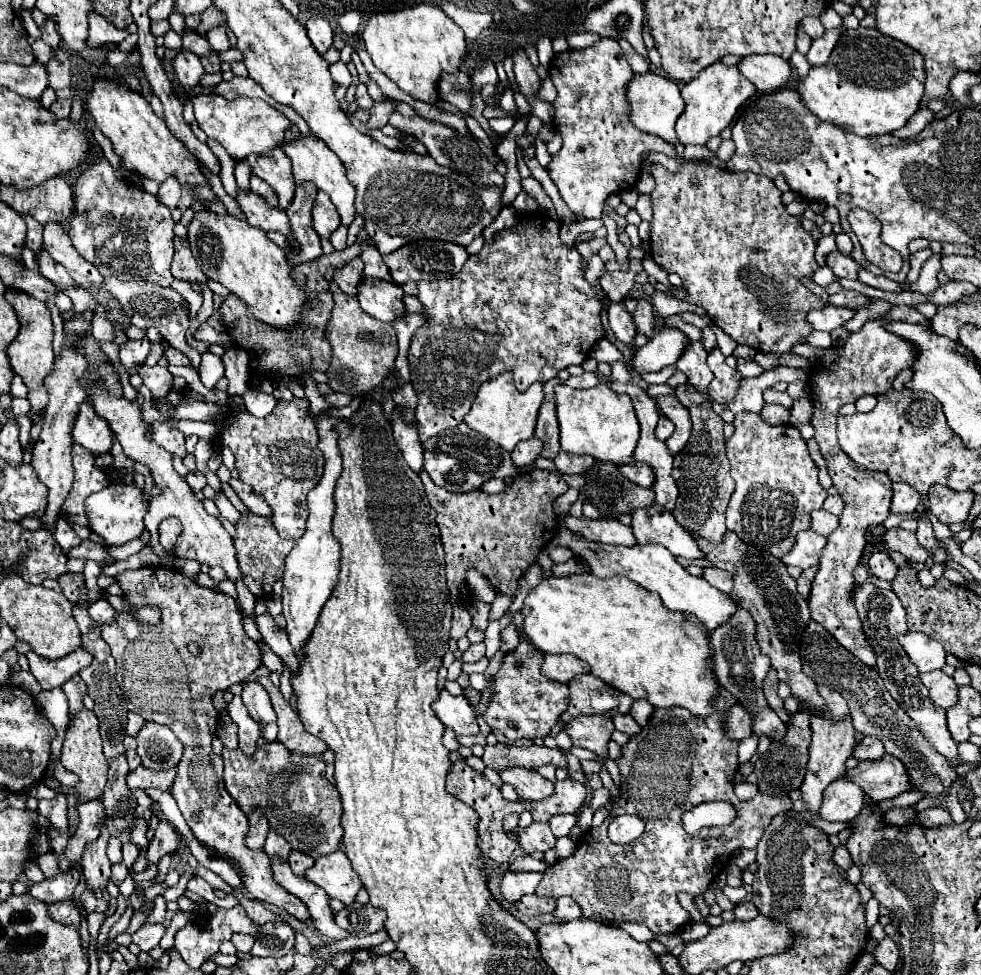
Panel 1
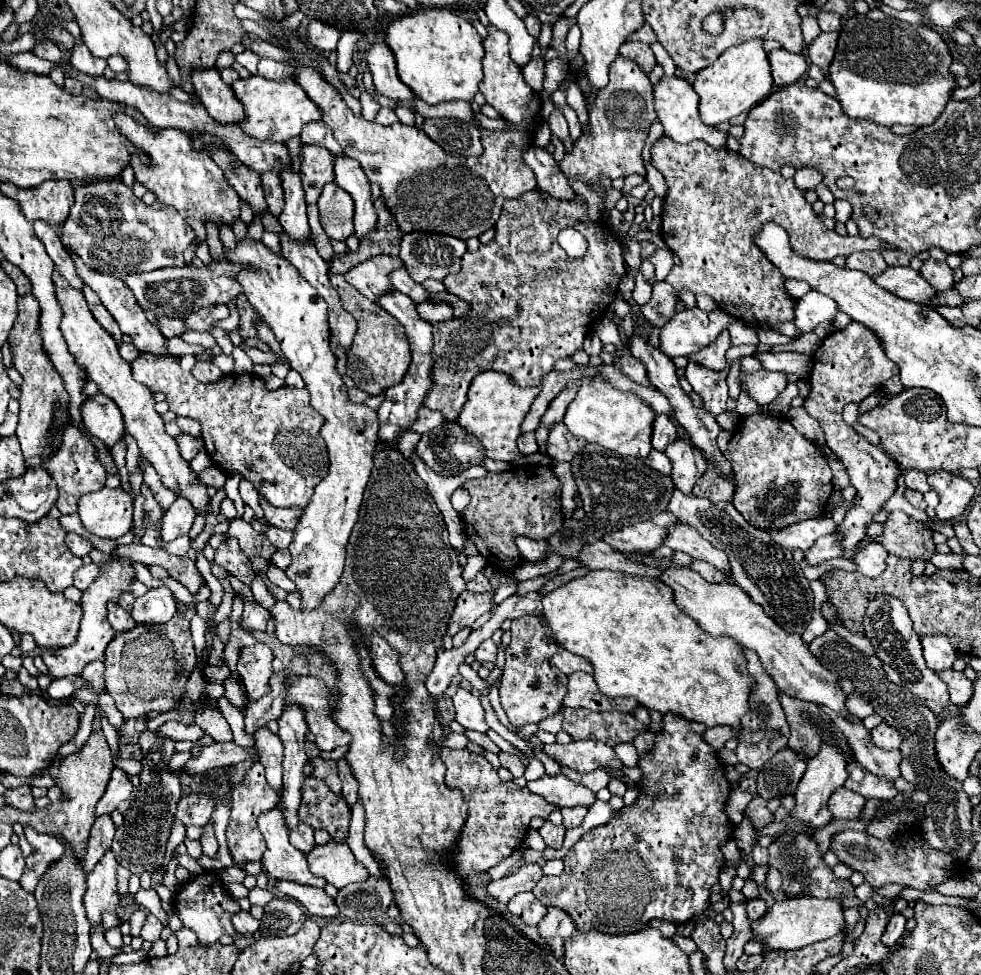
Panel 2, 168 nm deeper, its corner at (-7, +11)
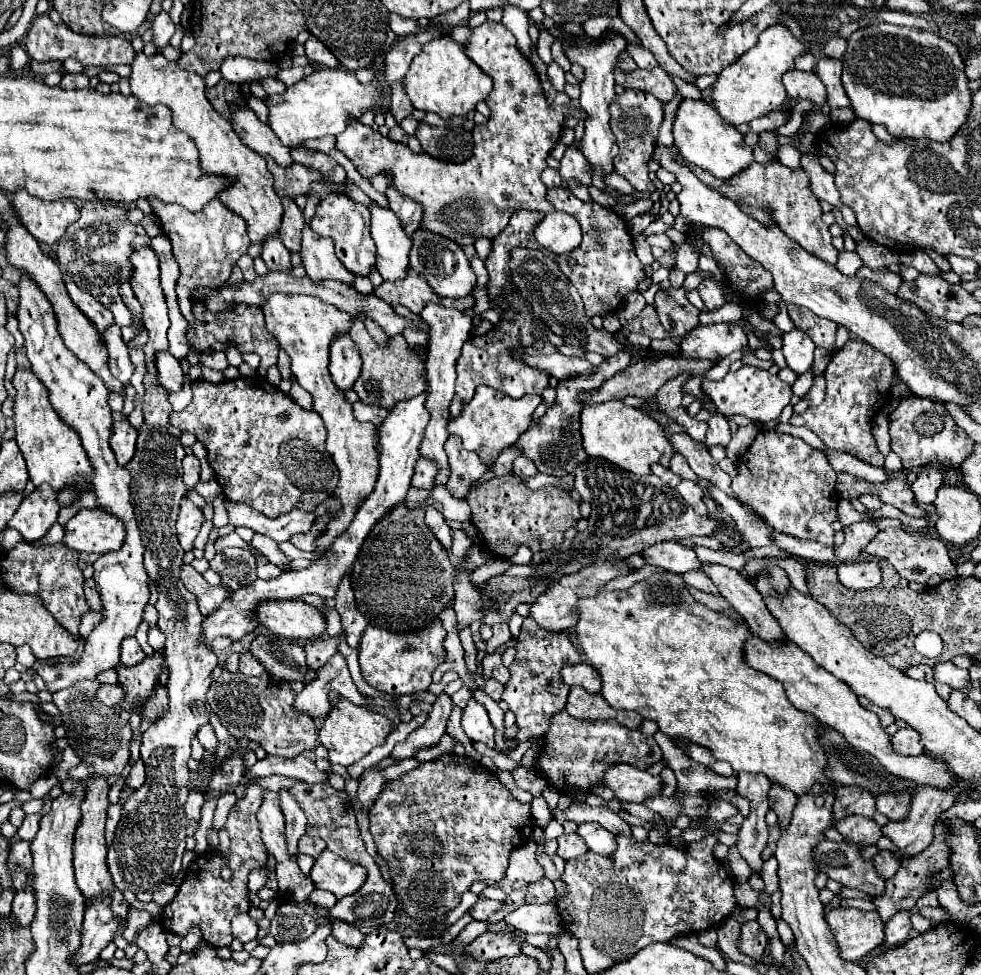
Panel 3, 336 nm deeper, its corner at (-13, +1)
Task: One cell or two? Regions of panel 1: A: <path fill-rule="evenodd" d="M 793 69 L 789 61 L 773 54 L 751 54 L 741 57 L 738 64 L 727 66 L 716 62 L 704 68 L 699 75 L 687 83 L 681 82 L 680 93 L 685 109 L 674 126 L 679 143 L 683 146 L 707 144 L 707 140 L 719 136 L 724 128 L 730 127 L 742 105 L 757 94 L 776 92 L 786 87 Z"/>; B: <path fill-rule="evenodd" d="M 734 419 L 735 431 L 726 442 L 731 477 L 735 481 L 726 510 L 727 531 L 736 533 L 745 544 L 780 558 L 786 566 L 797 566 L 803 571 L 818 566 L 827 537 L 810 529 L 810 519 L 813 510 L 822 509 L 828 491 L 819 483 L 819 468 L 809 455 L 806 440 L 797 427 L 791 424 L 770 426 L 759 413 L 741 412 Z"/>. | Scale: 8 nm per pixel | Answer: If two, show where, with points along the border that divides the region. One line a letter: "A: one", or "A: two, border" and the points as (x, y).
A: two, border (736, 65), (738, 71), (755, 87), (757, 93)
B: two, border (809, 529), (800, 531), (796, 535), (793, 545), (780, 558)

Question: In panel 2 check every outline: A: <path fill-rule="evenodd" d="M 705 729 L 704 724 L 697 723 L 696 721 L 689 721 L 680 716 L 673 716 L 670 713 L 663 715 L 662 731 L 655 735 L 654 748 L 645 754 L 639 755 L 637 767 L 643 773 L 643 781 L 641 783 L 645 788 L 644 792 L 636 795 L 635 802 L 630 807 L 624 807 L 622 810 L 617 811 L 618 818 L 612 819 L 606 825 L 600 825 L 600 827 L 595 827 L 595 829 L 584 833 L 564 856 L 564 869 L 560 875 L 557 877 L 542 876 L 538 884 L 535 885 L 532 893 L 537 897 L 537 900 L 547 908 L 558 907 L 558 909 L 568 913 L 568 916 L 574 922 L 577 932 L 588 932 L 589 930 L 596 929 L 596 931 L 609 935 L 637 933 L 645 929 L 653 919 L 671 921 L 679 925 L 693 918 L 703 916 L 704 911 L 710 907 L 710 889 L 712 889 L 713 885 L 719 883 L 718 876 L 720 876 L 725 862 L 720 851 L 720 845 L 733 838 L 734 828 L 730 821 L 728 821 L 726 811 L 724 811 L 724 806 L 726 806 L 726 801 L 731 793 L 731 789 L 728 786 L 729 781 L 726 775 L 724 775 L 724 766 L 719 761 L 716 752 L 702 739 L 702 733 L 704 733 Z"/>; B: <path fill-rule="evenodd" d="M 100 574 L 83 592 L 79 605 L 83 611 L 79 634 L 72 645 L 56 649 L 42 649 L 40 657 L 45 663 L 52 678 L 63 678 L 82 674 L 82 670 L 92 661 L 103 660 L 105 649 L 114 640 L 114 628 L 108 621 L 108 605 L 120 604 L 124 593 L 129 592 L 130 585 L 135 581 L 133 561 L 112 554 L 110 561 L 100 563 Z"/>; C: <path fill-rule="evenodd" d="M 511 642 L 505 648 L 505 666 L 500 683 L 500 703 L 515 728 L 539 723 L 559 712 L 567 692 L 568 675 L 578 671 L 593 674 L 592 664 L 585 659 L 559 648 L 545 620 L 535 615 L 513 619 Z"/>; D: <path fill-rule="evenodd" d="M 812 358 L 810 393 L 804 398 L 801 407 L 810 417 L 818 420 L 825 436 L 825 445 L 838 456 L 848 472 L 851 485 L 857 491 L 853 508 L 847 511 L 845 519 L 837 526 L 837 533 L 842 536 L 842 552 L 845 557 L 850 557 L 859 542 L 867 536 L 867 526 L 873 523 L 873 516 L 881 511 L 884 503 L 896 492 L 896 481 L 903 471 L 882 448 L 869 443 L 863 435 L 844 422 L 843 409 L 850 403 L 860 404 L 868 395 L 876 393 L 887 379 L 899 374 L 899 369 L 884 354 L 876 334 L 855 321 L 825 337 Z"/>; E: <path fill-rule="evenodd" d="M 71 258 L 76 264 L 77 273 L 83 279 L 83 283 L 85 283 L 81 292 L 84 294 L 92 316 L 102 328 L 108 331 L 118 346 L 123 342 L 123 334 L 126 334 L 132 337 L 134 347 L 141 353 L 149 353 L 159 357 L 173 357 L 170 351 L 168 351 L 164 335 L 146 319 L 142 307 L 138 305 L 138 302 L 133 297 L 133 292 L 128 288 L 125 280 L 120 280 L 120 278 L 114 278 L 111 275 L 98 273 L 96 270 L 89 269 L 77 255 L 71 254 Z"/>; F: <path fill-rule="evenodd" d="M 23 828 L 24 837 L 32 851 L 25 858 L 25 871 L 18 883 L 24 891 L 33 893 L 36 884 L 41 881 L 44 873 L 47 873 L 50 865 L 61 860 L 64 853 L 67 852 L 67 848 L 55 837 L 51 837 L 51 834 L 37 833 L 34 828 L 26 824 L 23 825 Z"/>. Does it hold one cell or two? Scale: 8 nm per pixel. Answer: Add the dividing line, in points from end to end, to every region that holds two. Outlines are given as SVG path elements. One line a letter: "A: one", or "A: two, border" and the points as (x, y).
A: one
B: one
C: two, border (559, 648), (549, 661), (567, 676)
D: one
E: two, border (85, 286), (95, 294), (123, 333)
F: one

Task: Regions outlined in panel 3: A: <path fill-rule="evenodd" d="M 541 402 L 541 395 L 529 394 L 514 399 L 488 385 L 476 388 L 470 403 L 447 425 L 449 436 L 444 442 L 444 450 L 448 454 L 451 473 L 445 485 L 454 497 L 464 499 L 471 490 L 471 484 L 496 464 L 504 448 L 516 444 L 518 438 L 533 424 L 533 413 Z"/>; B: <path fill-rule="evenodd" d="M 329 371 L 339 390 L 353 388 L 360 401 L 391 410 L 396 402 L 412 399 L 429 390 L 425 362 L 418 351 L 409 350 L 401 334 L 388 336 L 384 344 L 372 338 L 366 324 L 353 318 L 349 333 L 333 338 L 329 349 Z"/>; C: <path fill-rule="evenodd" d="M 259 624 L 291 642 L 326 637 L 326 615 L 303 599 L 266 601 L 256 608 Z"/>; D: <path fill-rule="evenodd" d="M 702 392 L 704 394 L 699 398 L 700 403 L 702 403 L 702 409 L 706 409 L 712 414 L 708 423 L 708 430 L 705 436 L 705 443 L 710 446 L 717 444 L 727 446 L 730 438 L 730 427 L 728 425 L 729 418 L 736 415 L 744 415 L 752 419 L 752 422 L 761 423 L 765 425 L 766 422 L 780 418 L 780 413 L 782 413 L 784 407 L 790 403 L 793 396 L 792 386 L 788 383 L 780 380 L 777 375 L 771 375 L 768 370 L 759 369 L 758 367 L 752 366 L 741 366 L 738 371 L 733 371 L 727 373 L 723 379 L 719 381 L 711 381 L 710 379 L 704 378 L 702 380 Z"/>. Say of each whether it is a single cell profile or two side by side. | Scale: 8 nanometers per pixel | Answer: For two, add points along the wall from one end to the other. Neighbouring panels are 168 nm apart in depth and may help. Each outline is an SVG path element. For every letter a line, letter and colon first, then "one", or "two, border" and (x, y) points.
A: two, border (449, 434), (455, 434), (461, 441), (461, 444), (467, 450), (475, 453), (489, 468)
B: two, border (348, 334), (359, 349), (359, 357), (361, 359), (359, 375), (355, 379), (353, 387)
C: one
D: two, border (704, 394), (715, 406), (728, 418)

